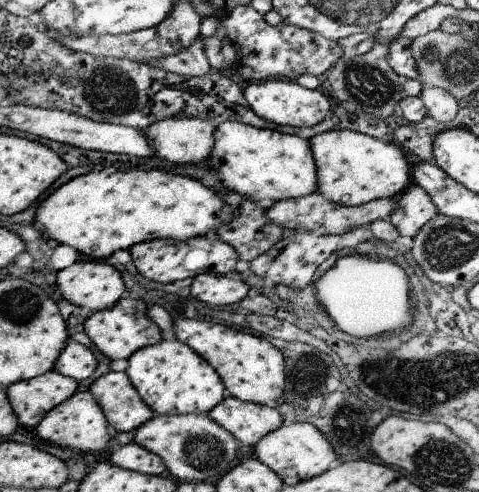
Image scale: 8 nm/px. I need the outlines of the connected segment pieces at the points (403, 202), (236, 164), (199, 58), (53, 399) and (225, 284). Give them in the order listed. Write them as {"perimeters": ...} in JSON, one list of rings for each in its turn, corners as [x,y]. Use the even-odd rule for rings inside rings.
{"perimeters":[[[[412,182],[396,198],[397,207],[388,220],[399,230],[401,236],[413,236],[438,213],[430,195]]],[[[224,121],[217,125],[213,139],[214,146],[211,154],[218,160],[218,172],[222,176],[222,184],[228,190],[237,192],[251,201],[268,198],[274,202],[303,197],[317,191],[317,163],[309,140],[280,131],[259,129],[238,121]]],[[[200,35],[189,47],[183,48],[179,53],[154,59],[148,64],[182,75],[187,79],[196,78],[196,76],[206,77],[212,69],[206,59],[203,39]]],[[[52,369],[32,380],[10,385],[6,394],[18,422],[23,426],[36,427],[47,412],[72,397],[76,388],[78,384],[73,378]]],[[[204,273],[195,276],[190,287],[191,295],[194,296],[196,300],[208,304],[208,306],[224,306],[224,304],[228,306],[228,304],[240,302],[240,300],[246,298],[246,294],[248,294],[248,290],[250,290],[250,286],[243,278],[236,280],[236,278],[230,278],[230,276],[217,275],[214,273]]]]}

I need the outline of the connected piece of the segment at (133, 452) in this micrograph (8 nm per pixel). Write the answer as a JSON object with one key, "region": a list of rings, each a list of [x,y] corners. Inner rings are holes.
{"region":[[[134,442],[119,447],[112,453],[111,461],[123,469],[142,474],[162,475],[167,470],[161,456]]]}

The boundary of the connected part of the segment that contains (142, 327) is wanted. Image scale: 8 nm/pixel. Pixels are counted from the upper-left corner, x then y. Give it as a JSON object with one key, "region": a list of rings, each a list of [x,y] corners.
{"region":[[[124,299],[112,308],[96,311],[84,321],[84,330],[92,344],[110,360],[129,359],[137,350],[161,341],[161,327],[149,318],[149,301],[146,299]]]}

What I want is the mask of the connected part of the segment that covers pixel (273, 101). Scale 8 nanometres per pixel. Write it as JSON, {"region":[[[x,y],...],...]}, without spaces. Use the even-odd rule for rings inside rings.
{"region":[[[269,80],[251,84],[245,88],[245,99],[249,110],[253,110],[260,118],[277,125],[291,127],[313,127],[322,122],[330,112],[330,101],[317,89],[306,89],[296,81],[283,82]]]}

